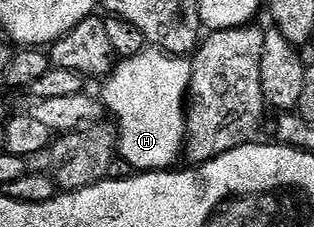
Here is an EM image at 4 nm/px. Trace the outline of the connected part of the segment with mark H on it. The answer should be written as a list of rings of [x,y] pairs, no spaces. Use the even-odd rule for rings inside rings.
[[[147,49],[131,59],[122,59],[105,76],[100,102],[110,111],[118,132],[117,154],[138,173],[173,168],[186,146],[186,101],[190,90],[192,62],[181,55]]]

